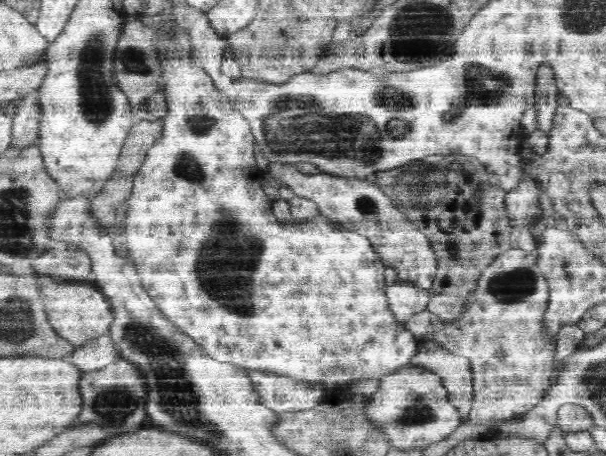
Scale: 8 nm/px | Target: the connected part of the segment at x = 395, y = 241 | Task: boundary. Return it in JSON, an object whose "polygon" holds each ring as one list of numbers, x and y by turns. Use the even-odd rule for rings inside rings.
{"polygon":[[270,163,269,169,269,176,279,185,286,184,296,196,315,202,320,214,328,216,331,220,334,219,336,223,342,223,344,227,360,235,368,235,376,251,380,251,384,263,392,265,398,271,399,277,410,277,402,281,426,289,431,287,433,279,430,277,434,277,437,270,434,259,438,257,434,255,432,247,428,247,428,241,424,239,424,235,416,231,412,223,404,221,404,215,400,215,400,211,392,206,388,197,372,181,344,179,325,172,318,175,304,175,296,169,294,164]]}

